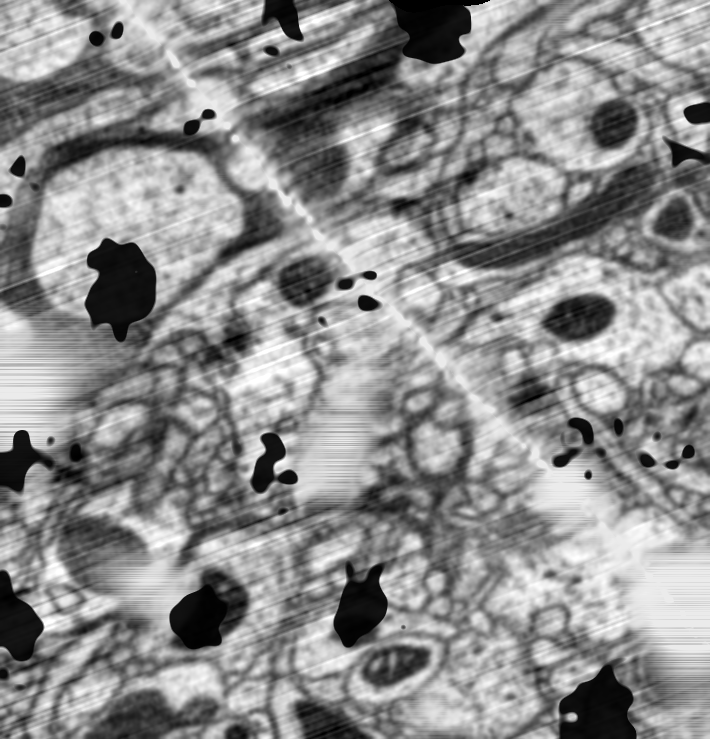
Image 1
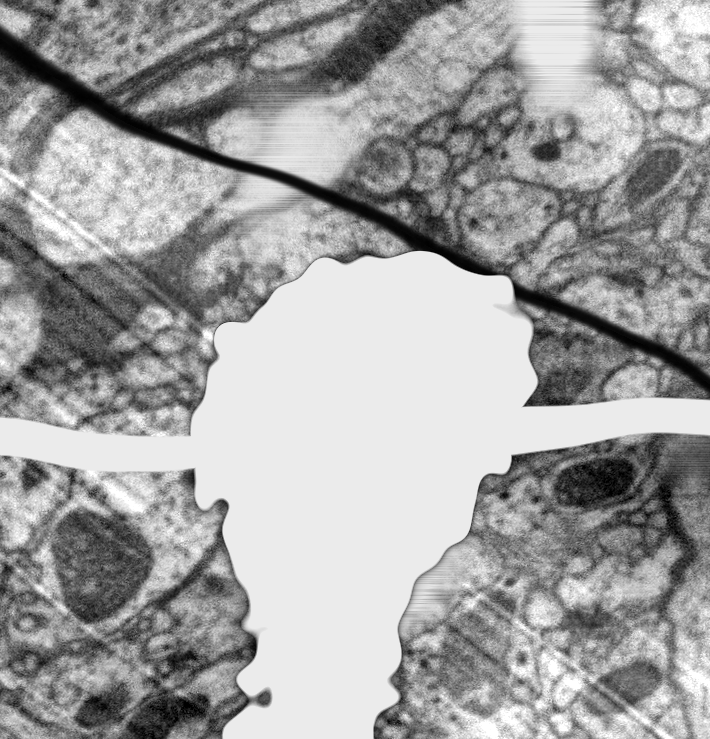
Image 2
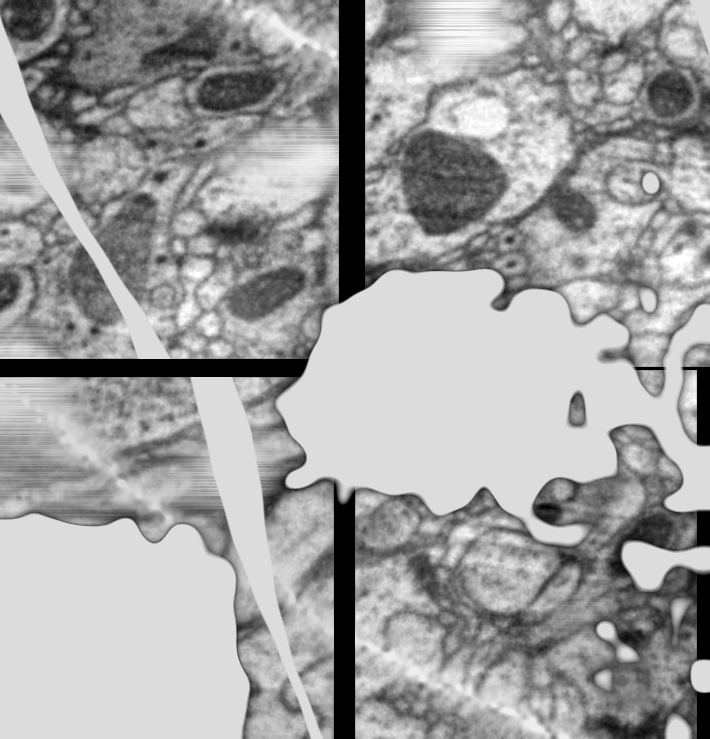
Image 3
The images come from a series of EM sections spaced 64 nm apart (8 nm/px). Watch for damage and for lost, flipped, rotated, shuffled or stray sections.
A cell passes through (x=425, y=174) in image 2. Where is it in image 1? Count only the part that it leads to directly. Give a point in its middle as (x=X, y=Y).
(x=446, y=130)

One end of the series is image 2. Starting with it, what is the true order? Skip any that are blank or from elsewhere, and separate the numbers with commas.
2, 3, 1

